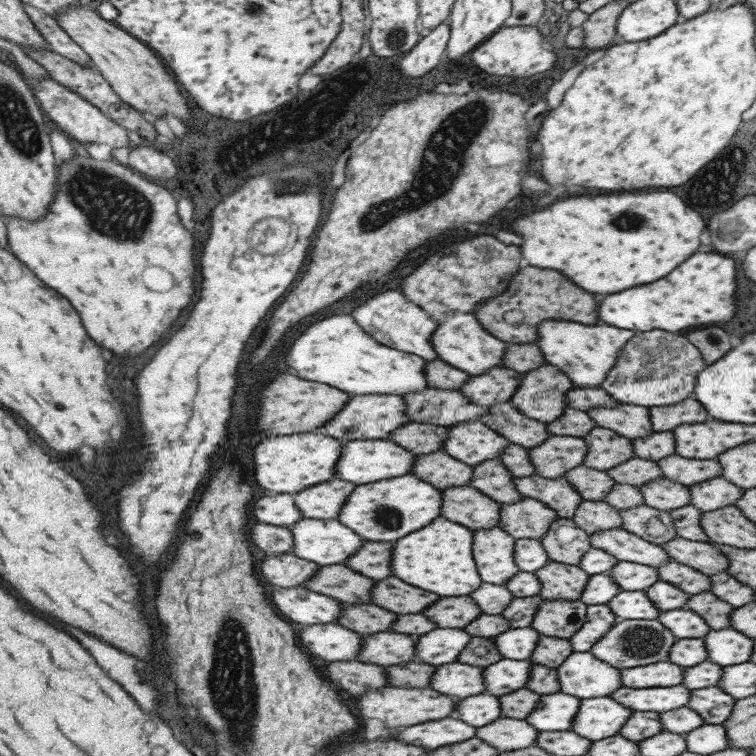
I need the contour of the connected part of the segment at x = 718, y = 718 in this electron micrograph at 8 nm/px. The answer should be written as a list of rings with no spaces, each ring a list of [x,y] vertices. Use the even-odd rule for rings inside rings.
[[[711,686],[690,690],[688,704],[702,719],[704,724],[721,725],[727,720],[734,707],[734,698],[719,687]]]

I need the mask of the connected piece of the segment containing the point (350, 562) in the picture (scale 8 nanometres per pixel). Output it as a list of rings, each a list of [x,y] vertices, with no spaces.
[[[365,541],[343,565],[359,574],[365,574],[367,578],[381,580],[391,574],[391,570],[389,570],[389,558],[392,558],[391,550],[389,542]]]

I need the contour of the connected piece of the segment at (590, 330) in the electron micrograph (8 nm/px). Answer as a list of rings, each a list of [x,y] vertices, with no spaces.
[[[542,320],[537,325],[535,344],[540,348],[545,364],[556,366],[574,385],[593,388],[599,387],[604,381],[616,364],[618,352],[635,334],[635,331],[611,325],[581,326],[577,322]]]

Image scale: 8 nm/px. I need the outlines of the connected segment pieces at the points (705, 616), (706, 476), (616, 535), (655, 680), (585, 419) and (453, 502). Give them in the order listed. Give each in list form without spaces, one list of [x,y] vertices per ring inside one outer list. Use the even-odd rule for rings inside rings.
[[[711,591],[688,595],[683,609],[698,614],[713,630],[730,627],[730,614],[734,609],[730,604],[719,600]]]
[[[677,454],[666,456],[656,463],[663,477],[686,487],[719,477],[722,471],[717,459],[695,460]]]
[[[621,527],[598,530],[588,535],[590,547],[608,552],[618,561],[636,562],[657,568],[664,562],[671,562],[659,545],[651,544]]]
[[[659,661],[645,666],[620,669],[623,687],[649,688],[681,685],[684,669],[671,661]]]
[[[565,408],[563,411],[564,413],[559,418],[546,423],[549,434],[583,439],[595,425],[586,412],[571,408]]]
[[[464,485],[448,486],[440,490],[440,493],[441,517],[472,531],[498,526],[500,503],[485,496],[481,491]]]

